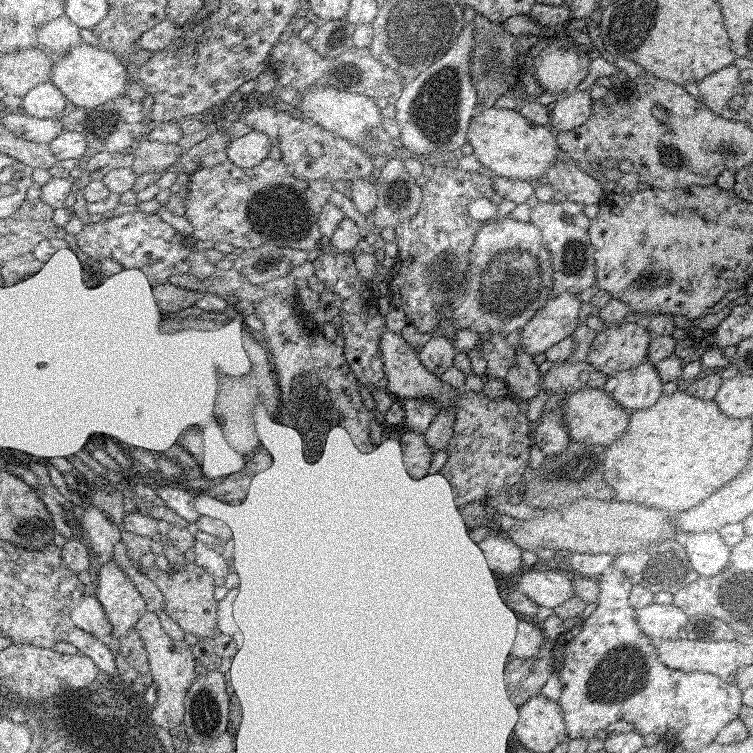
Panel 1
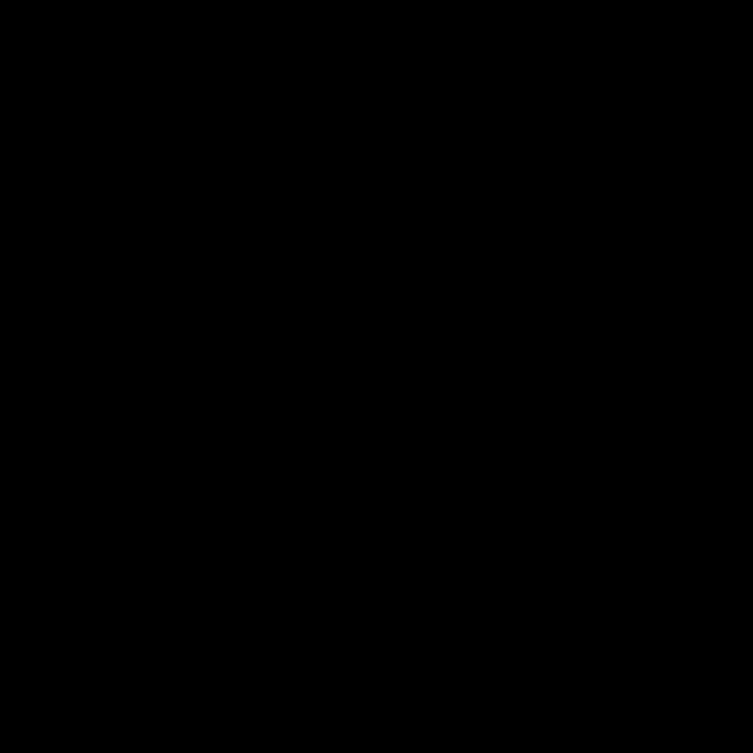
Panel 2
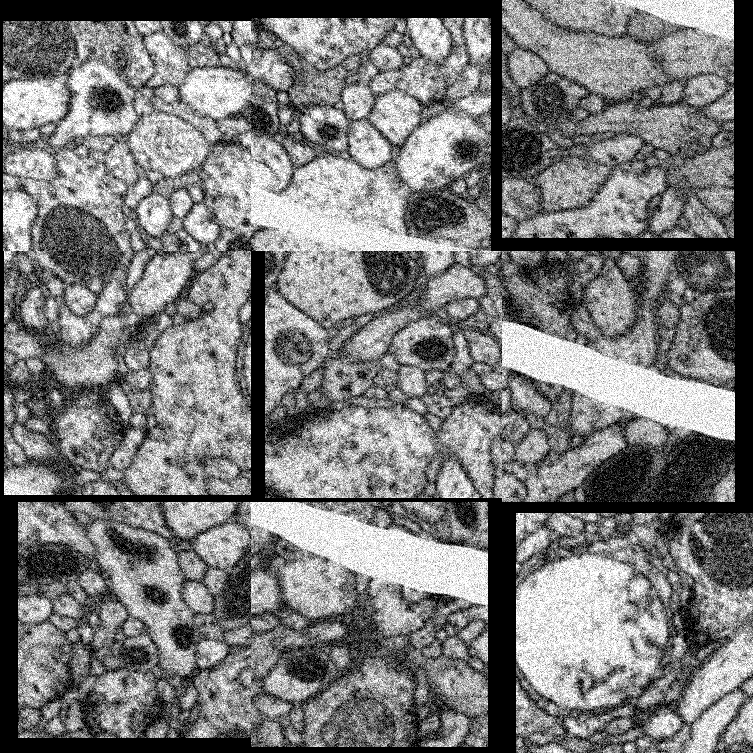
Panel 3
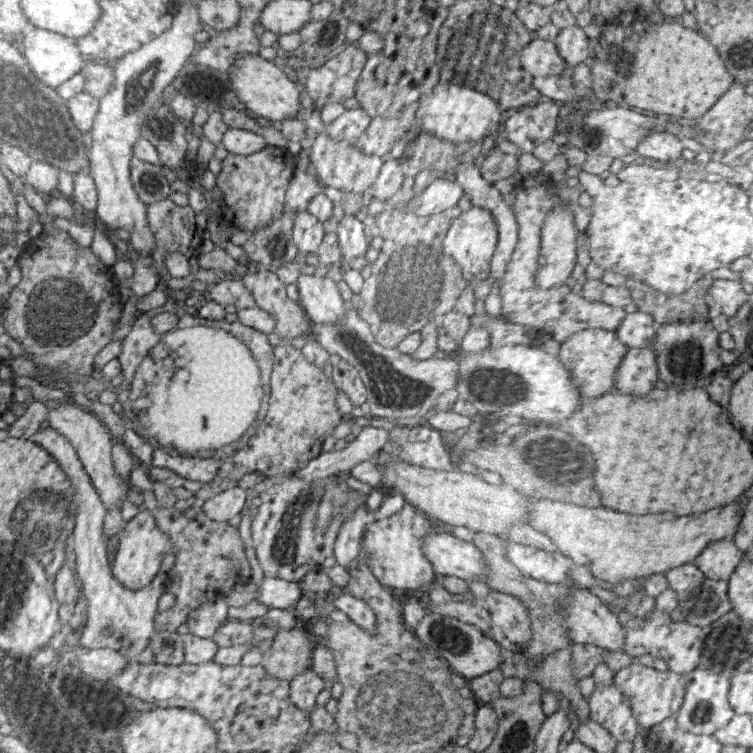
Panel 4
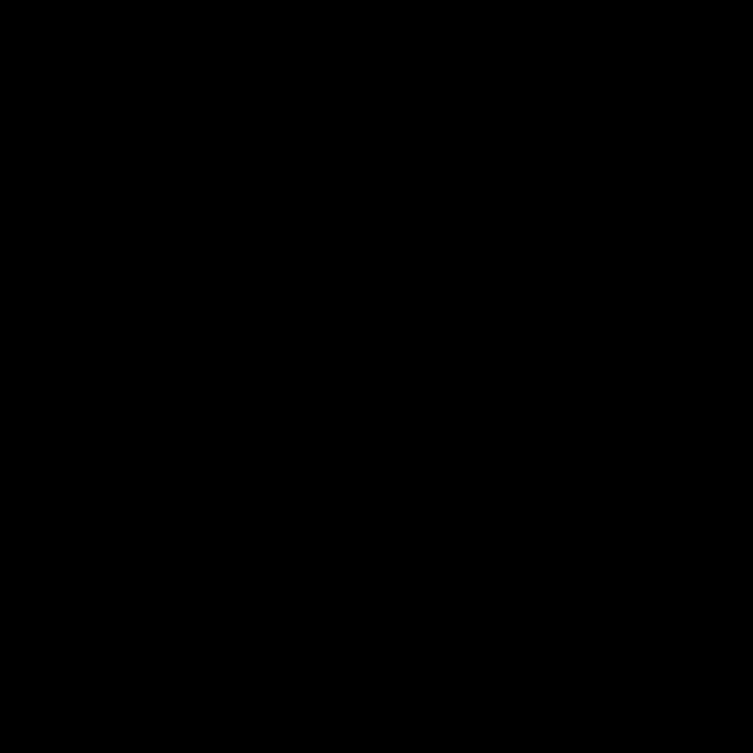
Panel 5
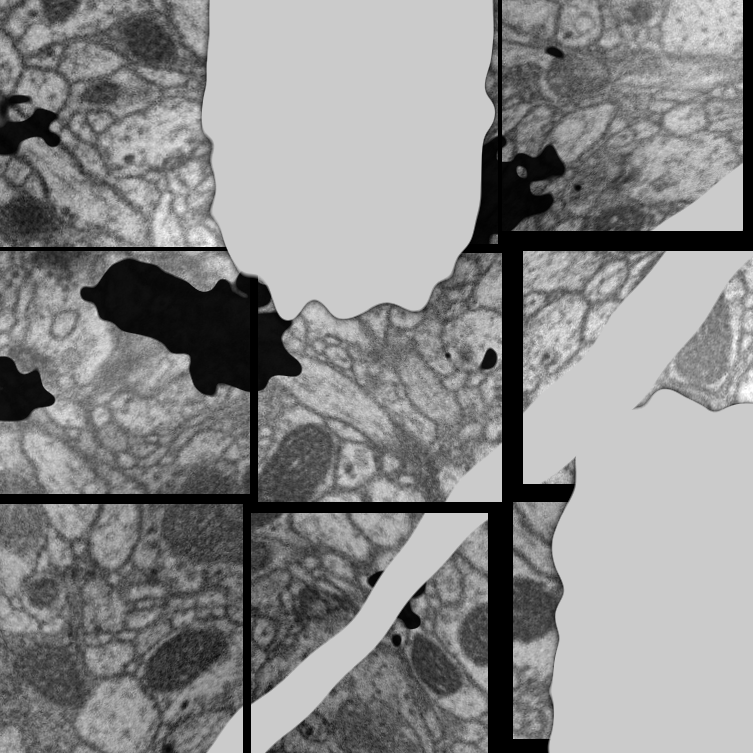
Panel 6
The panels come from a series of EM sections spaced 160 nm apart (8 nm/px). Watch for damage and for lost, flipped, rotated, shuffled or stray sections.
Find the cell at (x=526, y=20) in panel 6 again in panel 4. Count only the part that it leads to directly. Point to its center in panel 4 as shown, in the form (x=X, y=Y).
(x=543, y=58)

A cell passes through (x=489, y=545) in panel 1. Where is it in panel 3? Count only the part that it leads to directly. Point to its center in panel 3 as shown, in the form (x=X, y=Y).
(x=700, y=91)

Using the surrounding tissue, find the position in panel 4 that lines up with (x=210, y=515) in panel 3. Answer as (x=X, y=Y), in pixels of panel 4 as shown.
(x=60, y=25)

